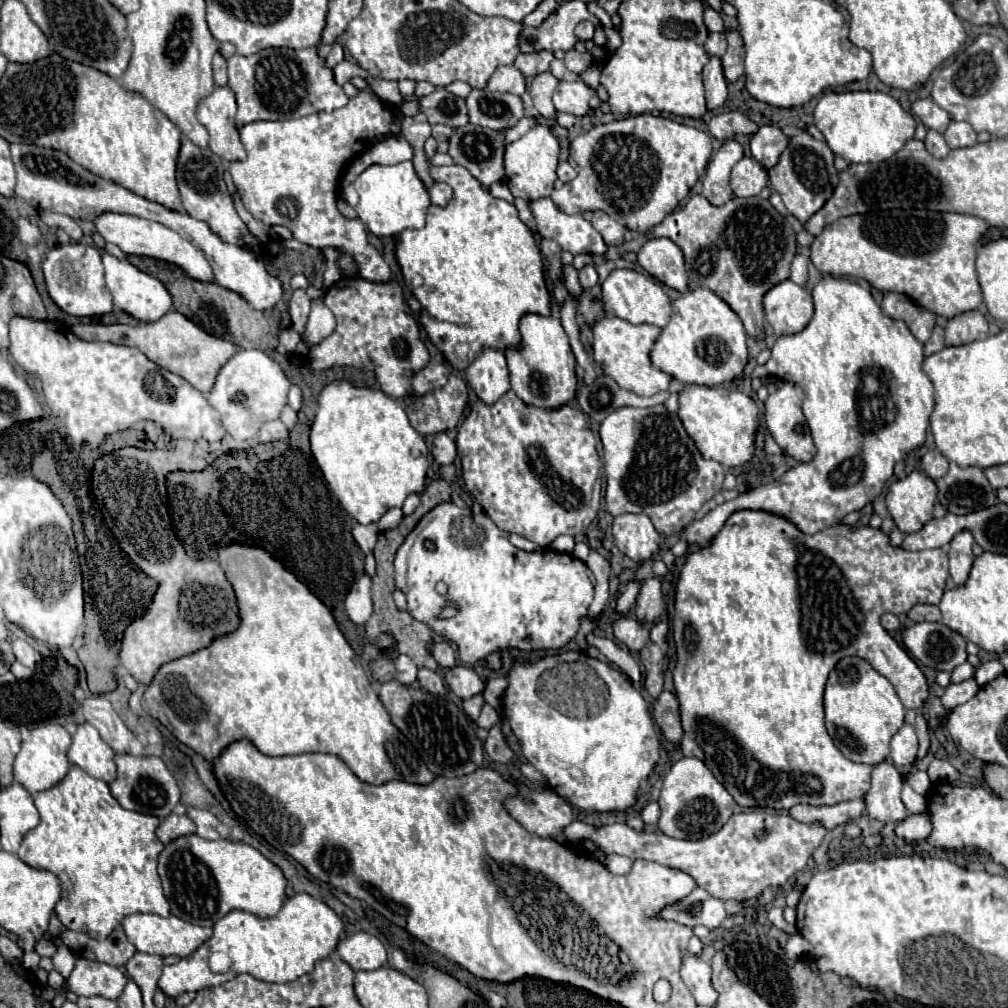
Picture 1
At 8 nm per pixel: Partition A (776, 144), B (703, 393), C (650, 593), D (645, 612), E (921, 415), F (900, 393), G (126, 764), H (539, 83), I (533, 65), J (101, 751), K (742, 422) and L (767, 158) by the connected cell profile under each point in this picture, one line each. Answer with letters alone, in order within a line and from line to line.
A L
B K
C D
E F
G
H
I
J

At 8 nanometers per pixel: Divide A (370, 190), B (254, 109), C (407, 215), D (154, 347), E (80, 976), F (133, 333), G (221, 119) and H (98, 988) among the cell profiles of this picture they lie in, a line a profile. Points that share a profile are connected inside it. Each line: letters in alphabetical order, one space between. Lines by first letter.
A C
B
D F
E H
G

